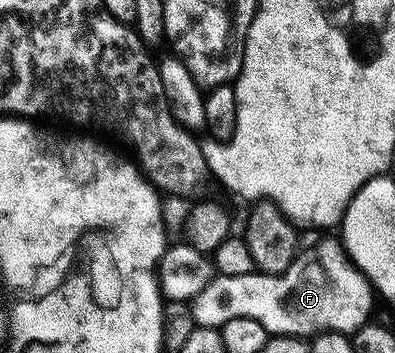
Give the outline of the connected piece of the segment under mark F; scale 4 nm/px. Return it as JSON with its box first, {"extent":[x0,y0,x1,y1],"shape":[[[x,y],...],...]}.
{"extent":[191,241,374,337],"shape":[[[324,241],[315,248],[316,267],[320,271],[283,271],[281,275],[253,273],[242,277],[217,274],[210,285],[191,300],[197,324],[219,329],[234,317],[259,321],[274,335],[315,337],[327,331],[351,336],[369,322],[374,292],[364,275],[349,261],[339,242]]]}

